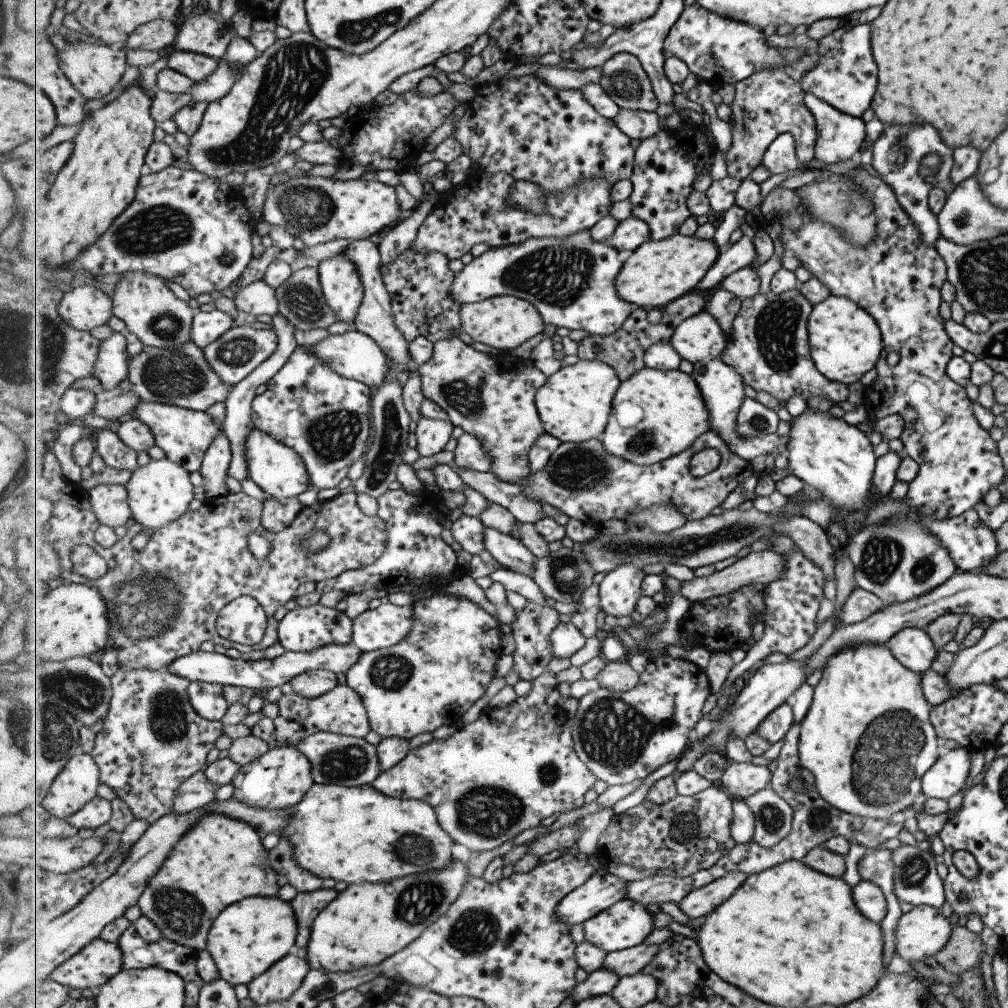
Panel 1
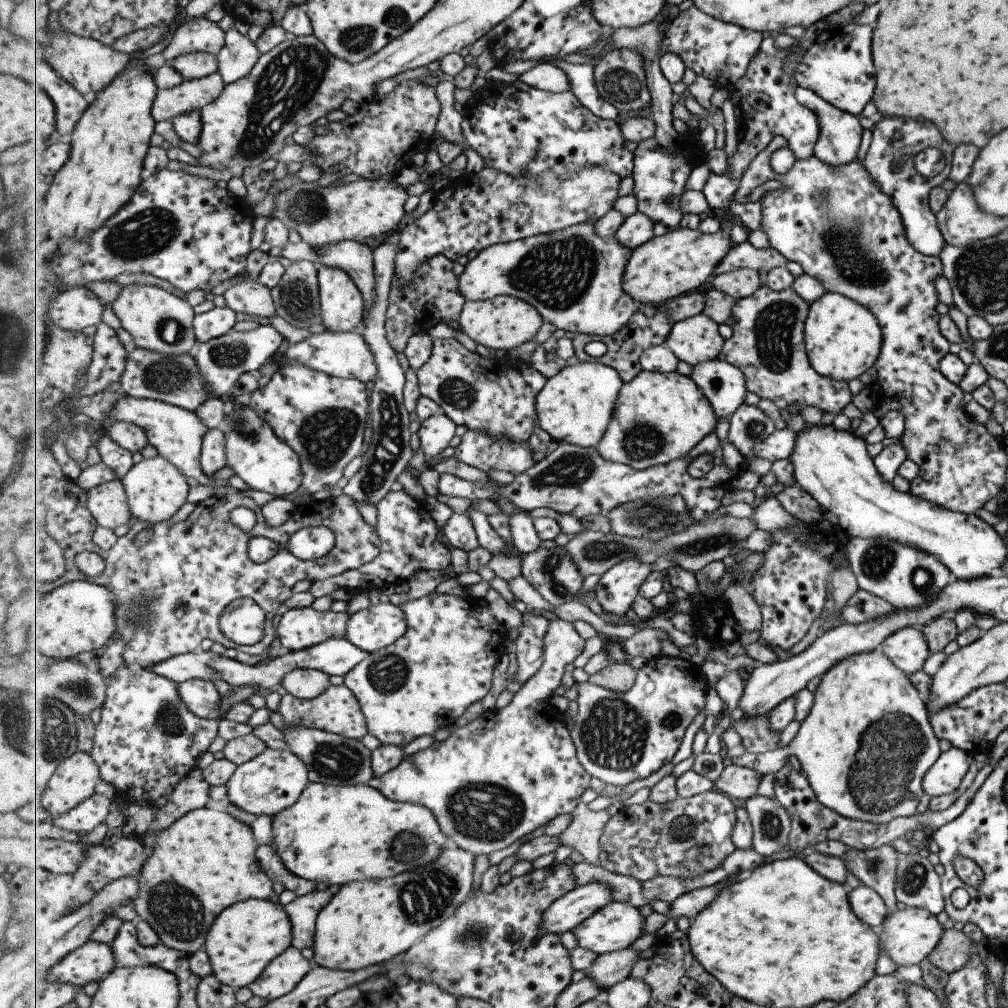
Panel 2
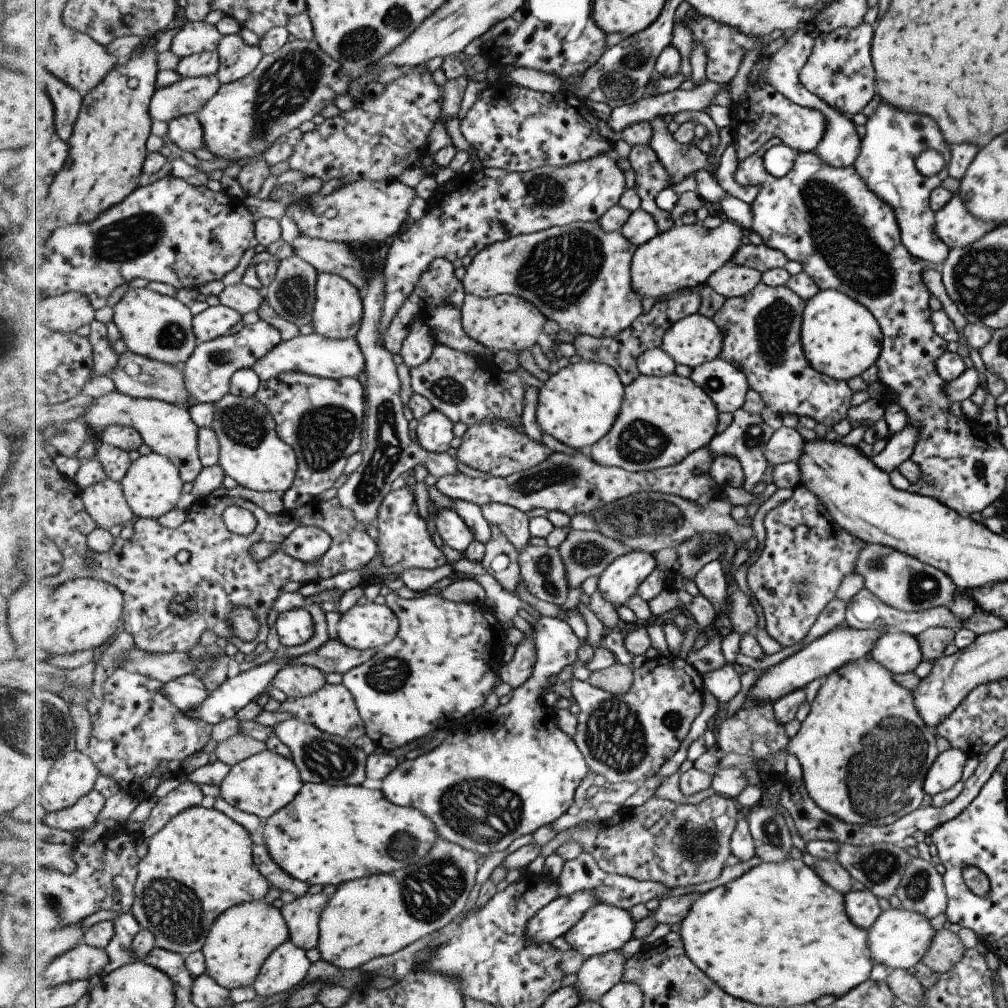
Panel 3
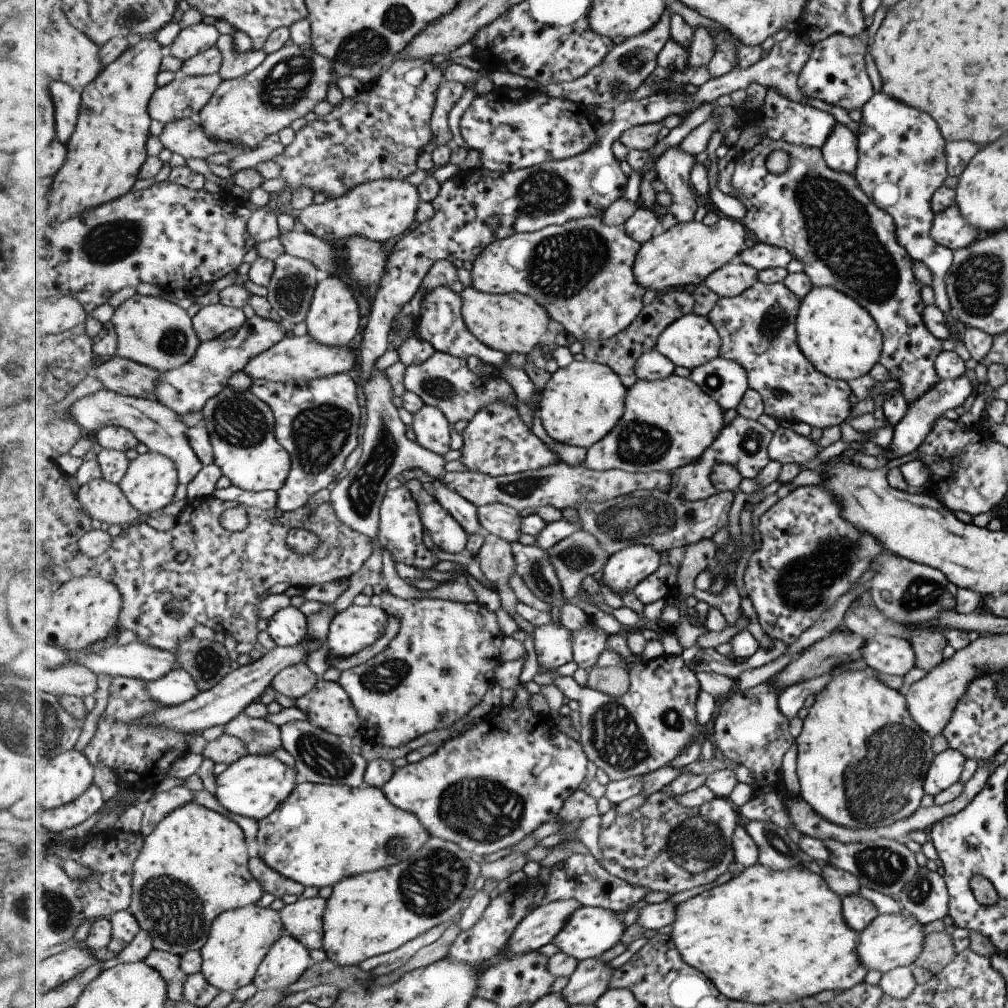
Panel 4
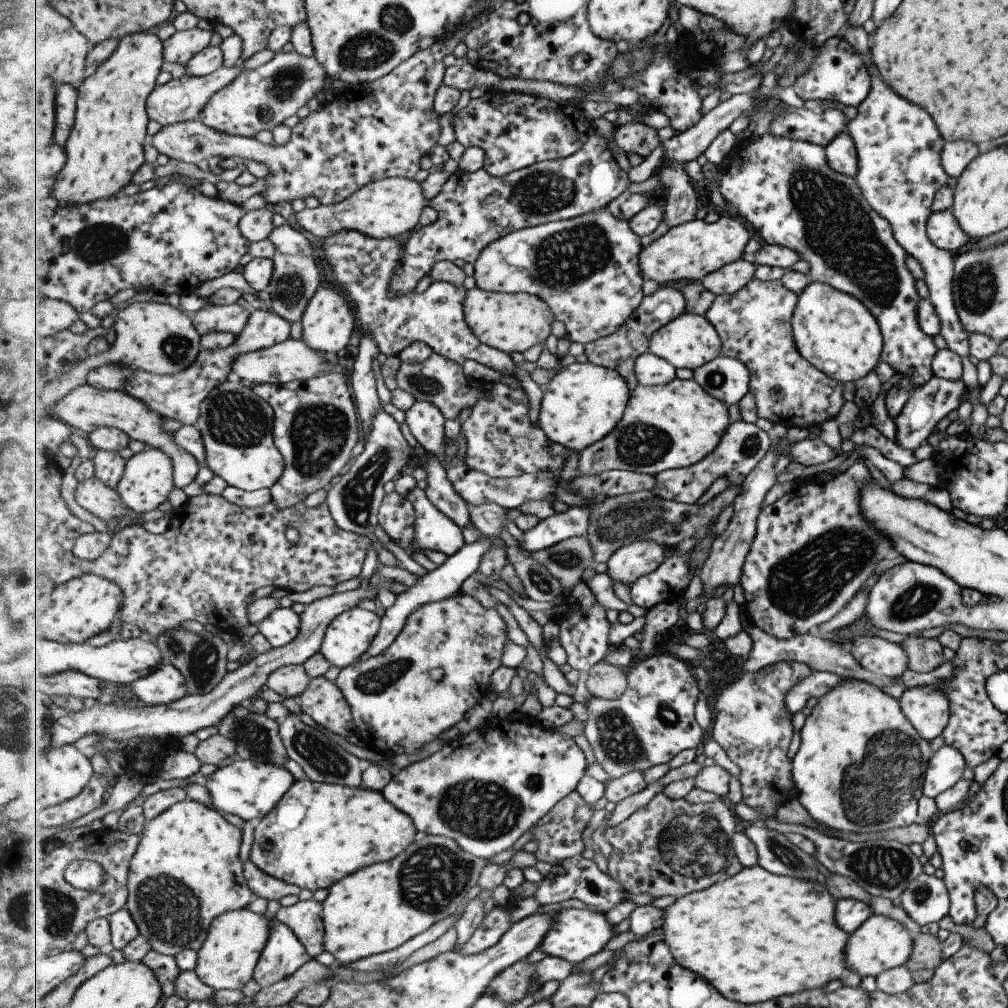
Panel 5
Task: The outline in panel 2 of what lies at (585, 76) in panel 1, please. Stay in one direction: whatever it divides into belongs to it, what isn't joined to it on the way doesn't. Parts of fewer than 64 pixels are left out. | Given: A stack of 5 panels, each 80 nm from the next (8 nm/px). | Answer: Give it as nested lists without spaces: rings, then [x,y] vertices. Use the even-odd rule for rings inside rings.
[[[541,63],[533,69],[521,74],[521,79],[536,89],[562,93],[571,90],[569,76],[561,68],[550,63]]]

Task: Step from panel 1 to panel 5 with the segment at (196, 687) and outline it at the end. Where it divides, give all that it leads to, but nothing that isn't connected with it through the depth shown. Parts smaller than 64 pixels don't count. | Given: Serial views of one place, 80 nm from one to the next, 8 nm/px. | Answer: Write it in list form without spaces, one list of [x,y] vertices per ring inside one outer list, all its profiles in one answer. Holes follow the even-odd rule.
[[[165,663],[158,671],[132,683],[140,700],[147,705],[168,705],[190,694],[188,680],[175,665]]]

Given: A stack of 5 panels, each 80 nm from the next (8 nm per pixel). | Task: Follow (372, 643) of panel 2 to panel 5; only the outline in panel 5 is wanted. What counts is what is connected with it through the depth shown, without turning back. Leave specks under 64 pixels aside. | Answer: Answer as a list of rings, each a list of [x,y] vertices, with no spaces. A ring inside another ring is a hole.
[[[353,607],[338,616],[326,630],[321,654],[340,669],[354,665],[380,634],[382,612]]]

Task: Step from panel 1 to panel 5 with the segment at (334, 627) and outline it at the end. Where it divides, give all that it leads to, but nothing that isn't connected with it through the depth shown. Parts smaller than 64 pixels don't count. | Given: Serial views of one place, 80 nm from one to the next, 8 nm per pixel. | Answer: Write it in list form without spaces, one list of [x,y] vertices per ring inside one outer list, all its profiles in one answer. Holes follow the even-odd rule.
[[[279,607],[272,615],[258,624],[259,632],[265,636],[272,647],[284,647],[300,634],[302,616],[291,607]]]

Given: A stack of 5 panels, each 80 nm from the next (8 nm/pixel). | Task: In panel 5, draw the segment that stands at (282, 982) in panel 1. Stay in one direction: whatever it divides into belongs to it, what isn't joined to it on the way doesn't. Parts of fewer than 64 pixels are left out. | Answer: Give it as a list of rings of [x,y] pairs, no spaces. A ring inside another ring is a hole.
[[[272,918],[272,934],[257,965],[254,980],[261,988],[272,987],[297,974],[311,960],[308,949],[292,928]]]

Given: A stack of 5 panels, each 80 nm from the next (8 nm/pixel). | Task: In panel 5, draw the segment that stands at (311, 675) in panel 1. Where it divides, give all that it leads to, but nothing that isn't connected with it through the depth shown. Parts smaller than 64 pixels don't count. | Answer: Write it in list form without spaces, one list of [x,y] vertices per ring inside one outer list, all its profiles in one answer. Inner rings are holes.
[[[302,665],[286,666],[277,669],[267,681],[267,688],[284,698],[299,698],[310,687],[313,678],[305,672]]]

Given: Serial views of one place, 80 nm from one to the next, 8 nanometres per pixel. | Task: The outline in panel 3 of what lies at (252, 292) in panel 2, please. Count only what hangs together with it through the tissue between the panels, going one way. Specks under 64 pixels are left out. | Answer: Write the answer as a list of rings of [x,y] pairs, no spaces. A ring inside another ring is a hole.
[[[241,281],[237,284],[227,284],[220,292],[219,299],[221,304],[237,310],[241,314],[247,314],[253,310],[256,312],[261,308],[264,300],[267,302],[267,296],[263,297],[257,288],[251,288]]]

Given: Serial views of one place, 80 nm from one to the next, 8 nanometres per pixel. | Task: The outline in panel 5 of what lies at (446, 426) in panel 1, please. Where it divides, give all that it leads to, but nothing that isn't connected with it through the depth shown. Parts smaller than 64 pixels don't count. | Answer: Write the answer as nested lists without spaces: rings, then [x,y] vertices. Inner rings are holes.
[[[417,401],[405,412],[405,423],[411,434],[427,452],[440,460],[446,460],[448,455],[447,421],[443,411],[429,401]]]

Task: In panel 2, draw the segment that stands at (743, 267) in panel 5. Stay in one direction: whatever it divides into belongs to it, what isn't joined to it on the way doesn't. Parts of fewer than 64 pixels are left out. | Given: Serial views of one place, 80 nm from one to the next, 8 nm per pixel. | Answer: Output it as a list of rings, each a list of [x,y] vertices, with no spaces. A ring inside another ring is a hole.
[[[742,268],[714,278],[713,286],[736,299],[744,299],[753,296],[762,287],[762,280],[758,270]]]

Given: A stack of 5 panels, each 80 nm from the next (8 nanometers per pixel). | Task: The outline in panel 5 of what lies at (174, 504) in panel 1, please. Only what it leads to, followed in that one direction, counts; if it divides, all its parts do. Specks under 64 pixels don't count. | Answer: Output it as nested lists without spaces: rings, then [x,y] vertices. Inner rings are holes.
[[[160,446],[151,447],[149,450],[135,453],[127,460],[124,478],[118,484],[118,491],[124,498],[125,504],[137,514],[151,512],[159,508],[163,502],[167,502],[172,492],[177,488],[174,480],[174,462]]]

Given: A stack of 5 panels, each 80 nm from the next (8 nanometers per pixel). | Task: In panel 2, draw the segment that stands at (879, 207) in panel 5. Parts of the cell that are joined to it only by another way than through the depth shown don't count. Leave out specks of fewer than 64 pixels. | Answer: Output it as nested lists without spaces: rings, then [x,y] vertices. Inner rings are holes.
[[[879,117],[876,125],[871,130],[871,142],[869,149],[865,154],[865,159],[861,162],[861,166],[871,175],[874,183],[892,200],[893,206],[897,209],[902,220],[902,227],[906,232],[906,239],[909,244],[918,250],[922,255],[937,255],[945,244],[939,232],[936,216],[931,212],[928,205],[928,194],[933,187],[937,187],[948,178],[950,171],[950,162],[952,152],[955,146],[946,143],[942,136],[939,136],[937,128],[925,119],[902,119],[893,117]],[[927,147],[933,147],[939,150],[944,158],[944,167],[937,176],[925,178],[922,177],[914,167],[914,158],[918,152],[925,150]]]

